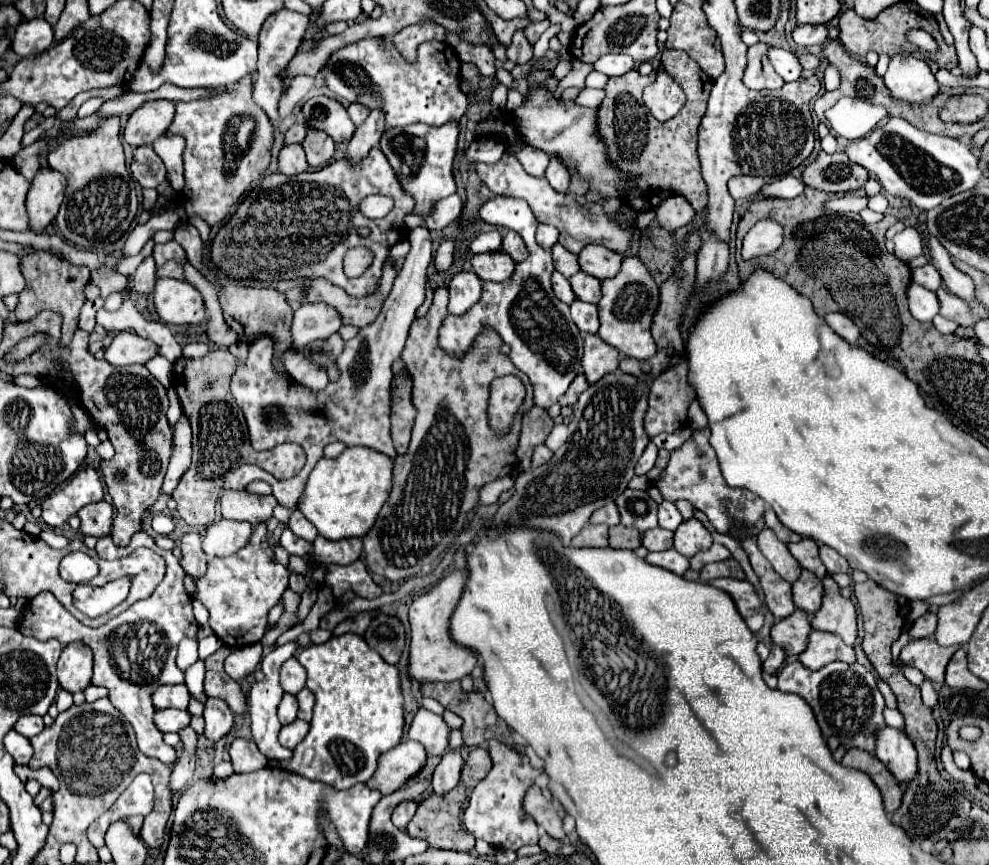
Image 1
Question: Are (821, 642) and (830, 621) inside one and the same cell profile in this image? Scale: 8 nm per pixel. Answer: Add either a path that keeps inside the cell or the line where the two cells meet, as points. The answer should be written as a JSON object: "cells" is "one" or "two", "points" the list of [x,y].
{"cells":"two","points":[[812,630],[824,631],[825,633],[830,633],[839,636],[847,645],[853,646]]}

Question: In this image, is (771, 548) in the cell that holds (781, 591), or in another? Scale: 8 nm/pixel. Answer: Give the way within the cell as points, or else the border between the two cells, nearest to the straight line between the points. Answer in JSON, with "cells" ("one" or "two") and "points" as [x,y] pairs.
{"cells":"two","points":[[755,534],[760,552],[771,563],[773,569],[785,581],[792,584]]}

